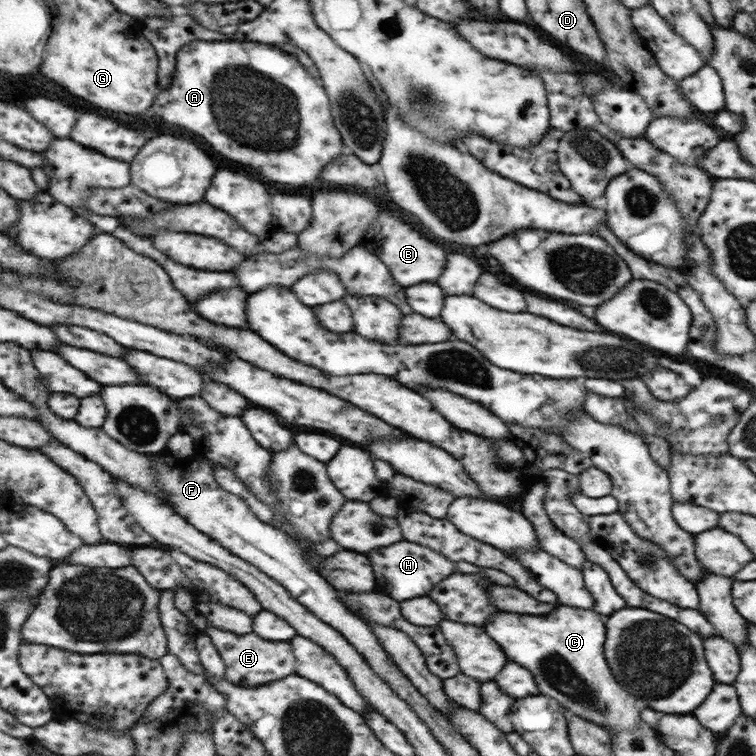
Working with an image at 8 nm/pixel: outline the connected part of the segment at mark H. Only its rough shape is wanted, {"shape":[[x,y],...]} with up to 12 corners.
{"shape":[[406,540],[368,553],[378,592],[426,596],[458,572],[440,552]]}

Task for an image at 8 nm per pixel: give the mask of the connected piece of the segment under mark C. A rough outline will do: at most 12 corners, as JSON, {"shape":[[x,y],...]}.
{"shape":[[592,609],[502,611],[484,628],[540,694],[614,730],[647,704],[604,653]]}

